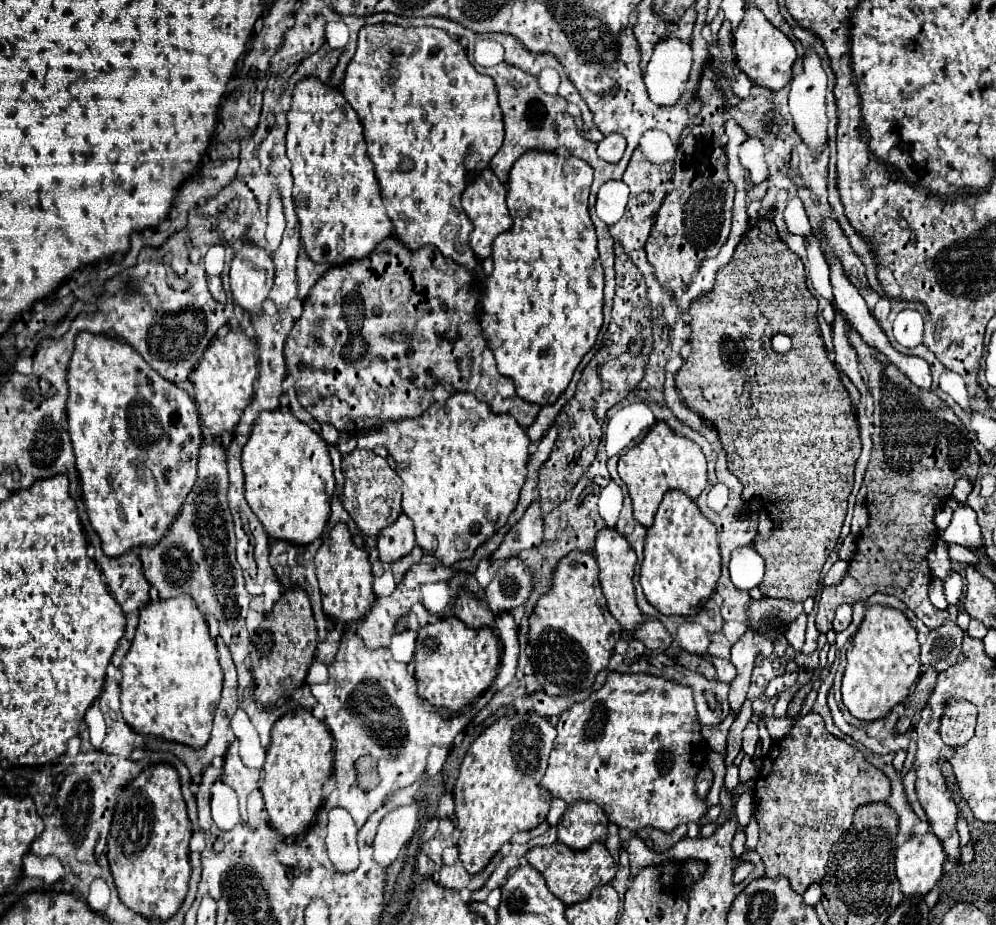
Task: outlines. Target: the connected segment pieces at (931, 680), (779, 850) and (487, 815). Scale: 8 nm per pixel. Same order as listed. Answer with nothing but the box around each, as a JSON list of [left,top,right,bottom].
[[908,666,938,712],[754,712,890,894],[454,712,556,876]]

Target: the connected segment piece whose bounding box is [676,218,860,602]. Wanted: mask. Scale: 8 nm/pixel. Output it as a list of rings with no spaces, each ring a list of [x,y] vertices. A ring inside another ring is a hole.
[[[760,218],[756,226],[750,226],[748,234],[744,236],[744,240],[736,246],[734,258],[730,260],[728,266],[724,266],[718,274],[716,274],[716,286],[710,294],[694,300],[690,304],[690,328],[692,328],[692,336],[690,336],[690,346],[692,352],[686,358],[684,366],[680,368],[680,372],[676,374],[676,388],[682,396],[682,400],[686,402],[686,406],[696,412],[698,416],[704,416],[708,422],[714,424],[720,442],[724,446],[724,452],[728,456],[728,468],[730,472],[742,482],[744,490],[742,490],[742,500],[750,502],[750,500],[760,500],[762,508],[768,512],[768,518],[772,520],[772,532],[768,538],[754,538],[752,546],[762,554],[762,558],[766,560],[766,574],[764,580],[760,584],[760,590],[766,598],[788,598],[794,602],[804,602],[806,598],[814,598],[818,594],[818,580],[820,580],[820,570],[828,558],[828,554],[836,548],[838,536],[840,536],[840,528],[846,516],[846,506],[848,506],[848,496],[852,492],[854,486],[854,466],[856,460],[860,456],[860,438],[858,438],[858,422],[856,422],[856,414],[852,412],[852,404],[850,404],[850,396],[840,380],[840,374],[836,370],[836,366],[828,360],[828,352],[824,348],[824,342],[820,338],[820,328],[818,328],[818,320],[816,320],[816,308],[818,302],[816,298],[810,294],[810,290],[806,288],[806,276],[804,276],[804,266],[800,262],[800,258],[796,258],[790,248],[784,244],[784,240],[778,236],[776,226],[770,220]],[[776,334],[786,334],[792,340],[792,348],[786,354],[778,354],[772,350],[772,336]]]

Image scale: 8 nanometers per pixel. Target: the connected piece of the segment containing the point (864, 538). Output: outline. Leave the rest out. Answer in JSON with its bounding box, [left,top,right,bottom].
[816,328,980,634]

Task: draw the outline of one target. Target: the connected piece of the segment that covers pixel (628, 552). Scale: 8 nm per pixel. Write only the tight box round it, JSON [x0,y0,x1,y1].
[594,528,644,636]

